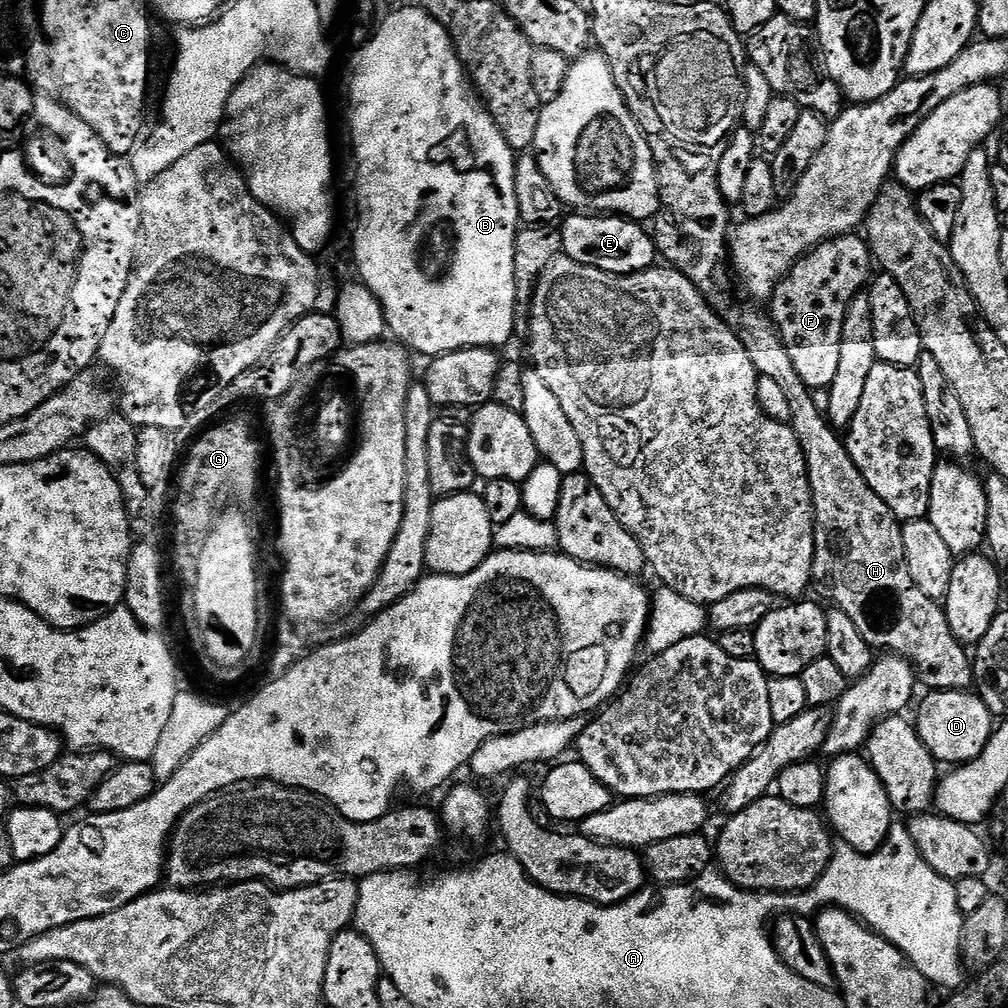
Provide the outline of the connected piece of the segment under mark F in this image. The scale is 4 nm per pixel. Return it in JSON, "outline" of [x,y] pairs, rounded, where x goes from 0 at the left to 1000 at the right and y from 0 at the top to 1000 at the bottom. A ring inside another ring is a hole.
{"outline":[[[856,233],[833,234],[807,247],[771,289],[768,317],[774,326],[774,334],[788,355],[792,371],[807,387],[824,386],[829,378],[839,340],[841,305],[857,285],[857,289],[862,285],[867,274],[865,262],[867,250]]]}

